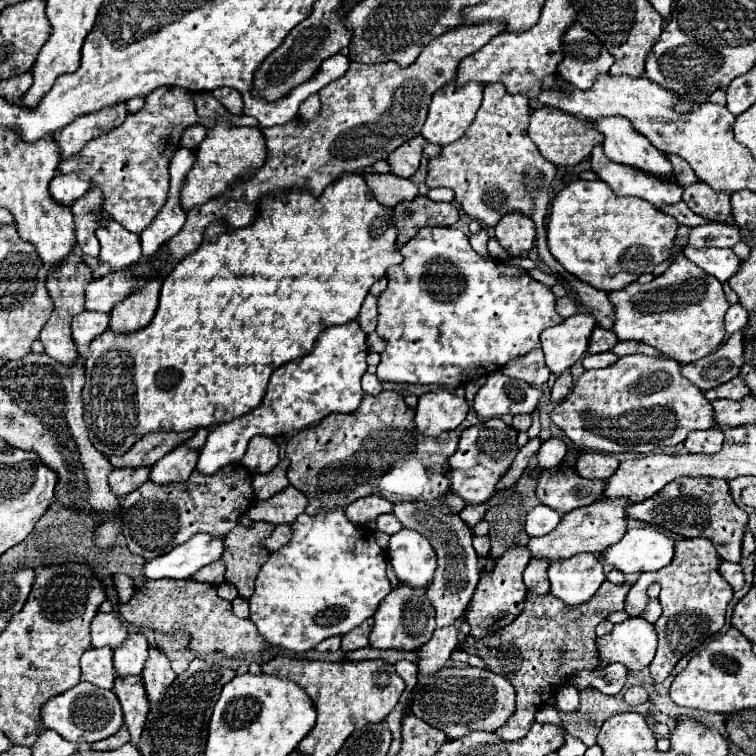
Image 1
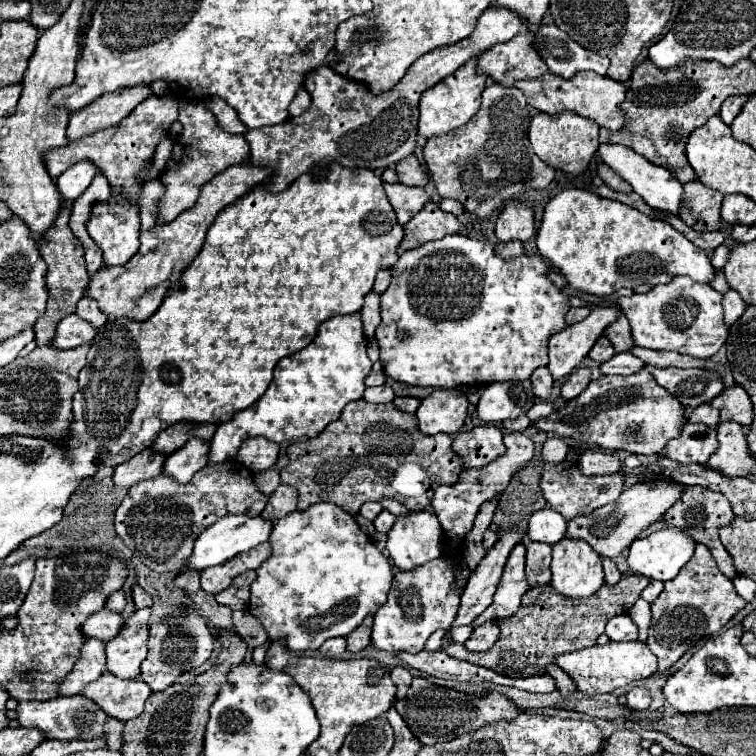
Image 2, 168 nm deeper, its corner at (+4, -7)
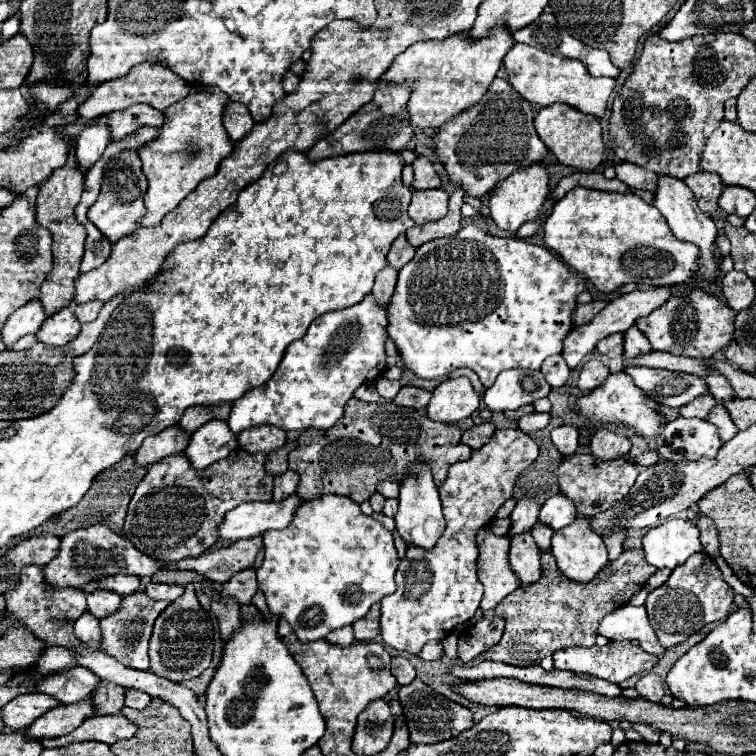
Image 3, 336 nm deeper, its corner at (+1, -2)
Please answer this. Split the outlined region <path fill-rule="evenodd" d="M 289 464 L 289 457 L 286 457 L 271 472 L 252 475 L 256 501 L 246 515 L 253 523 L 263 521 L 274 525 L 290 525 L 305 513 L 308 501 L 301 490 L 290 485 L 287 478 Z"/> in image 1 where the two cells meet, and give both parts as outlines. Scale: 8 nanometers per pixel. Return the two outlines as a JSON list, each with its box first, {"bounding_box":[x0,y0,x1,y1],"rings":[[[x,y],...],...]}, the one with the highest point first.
[{"bounding_box":[252,457,290,501],"rings":[[[286,457],[280,460],[271,472],[252,475],[252,486],[256,501],[268,500],[271,496],[275,496],[275,494],[287,488],[287,485],[290,485],[287,478],[289,464],[289,457]]]},{"bounding_box":[246,485,307,524],"rings":[[[292,485],[271,496],[268,500],[255,501],[246,515],[254,522],[293,524],[298,516],[305,513],[307,498],[301,490]]]}]

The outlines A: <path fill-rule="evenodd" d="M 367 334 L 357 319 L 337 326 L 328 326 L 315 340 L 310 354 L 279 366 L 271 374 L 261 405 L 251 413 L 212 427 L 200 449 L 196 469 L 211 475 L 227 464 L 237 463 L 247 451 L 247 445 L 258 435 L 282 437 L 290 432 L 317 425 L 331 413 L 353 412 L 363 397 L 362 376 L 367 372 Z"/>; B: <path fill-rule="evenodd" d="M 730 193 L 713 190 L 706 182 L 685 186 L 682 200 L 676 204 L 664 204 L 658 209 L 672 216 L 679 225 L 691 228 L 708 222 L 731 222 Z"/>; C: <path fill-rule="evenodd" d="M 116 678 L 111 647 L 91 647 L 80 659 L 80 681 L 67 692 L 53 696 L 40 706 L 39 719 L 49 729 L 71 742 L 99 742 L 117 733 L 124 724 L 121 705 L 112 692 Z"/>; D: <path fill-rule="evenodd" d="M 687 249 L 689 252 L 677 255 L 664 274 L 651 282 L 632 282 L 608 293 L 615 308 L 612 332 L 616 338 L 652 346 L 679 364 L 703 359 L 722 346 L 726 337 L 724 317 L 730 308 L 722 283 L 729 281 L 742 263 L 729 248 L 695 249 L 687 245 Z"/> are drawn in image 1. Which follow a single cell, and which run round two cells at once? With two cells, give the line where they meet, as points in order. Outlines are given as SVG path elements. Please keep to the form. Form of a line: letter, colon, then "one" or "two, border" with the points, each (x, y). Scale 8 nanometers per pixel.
A: one
B: two, border (682, 198), (692, 211), (702, 215), (709, 221)
C: two, border (80, 681), (86, 680), (99, 687), (111, 689)
D: two, border (686, 253), (686, 256), (692, 262), (722, 282)

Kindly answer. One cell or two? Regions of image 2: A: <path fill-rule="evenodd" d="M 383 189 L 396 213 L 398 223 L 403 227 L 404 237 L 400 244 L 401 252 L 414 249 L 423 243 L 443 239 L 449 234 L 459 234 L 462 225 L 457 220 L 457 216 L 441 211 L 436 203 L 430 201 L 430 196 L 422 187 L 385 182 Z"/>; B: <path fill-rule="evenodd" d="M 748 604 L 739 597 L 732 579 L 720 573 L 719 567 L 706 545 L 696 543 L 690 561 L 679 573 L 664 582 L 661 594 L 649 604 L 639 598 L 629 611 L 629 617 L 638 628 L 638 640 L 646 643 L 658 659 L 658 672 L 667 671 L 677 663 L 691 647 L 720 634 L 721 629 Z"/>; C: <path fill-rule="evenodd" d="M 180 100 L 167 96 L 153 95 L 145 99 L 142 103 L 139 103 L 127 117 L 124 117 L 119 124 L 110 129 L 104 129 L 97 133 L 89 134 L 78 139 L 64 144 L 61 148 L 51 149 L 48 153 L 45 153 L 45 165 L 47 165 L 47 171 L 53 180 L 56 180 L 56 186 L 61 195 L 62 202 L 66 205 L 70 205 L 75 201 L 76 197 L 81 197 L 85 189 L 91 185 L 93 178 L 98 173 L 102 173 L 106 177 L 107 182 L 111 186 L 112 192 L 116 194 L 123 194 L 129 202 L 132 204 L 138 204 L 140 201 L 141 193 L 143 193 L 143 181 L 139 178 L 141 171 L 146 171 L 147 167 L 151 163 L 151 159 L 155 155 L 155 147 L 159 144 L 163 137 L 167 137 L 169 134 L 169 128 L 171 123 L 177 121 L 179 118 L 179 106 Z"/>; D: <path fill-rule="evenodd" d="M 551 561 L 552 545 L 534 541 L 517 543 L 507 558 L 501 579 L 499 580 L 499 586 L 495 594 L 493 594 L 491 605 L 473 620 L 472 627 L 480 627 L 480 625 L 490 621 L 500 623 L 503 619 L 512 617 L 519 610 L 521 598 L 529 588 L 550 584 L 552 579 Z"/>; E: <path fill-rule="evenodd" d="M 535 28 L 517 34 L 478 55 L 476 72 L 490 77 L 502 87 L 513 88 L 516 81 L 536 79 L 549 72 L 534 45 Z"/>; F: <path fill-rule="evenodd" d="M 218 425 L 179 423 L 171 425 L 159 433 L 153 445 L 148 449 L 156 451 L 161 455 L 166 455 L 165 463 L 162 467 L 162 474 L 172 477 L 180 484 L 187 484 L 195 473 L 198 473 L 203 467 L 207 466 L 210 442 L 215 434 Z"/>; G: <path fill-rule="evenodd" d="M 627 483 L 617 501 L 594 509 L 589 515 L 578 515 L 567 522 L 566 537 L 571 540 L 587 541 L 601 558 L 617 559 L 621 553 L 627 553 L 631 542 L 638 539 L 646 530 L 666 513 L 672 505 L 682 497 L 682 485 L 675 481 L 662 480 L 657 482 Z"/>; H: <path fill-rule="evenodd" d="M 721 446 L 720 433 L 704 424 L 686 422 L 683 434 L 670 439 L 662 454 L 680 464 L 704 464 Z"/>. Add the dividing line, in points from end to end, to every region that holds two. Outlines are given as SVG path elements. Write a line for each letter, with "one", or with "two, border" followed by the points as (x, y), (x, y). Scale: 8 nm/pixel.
A: two, border (429, 201), (415, 214), (401, 225)
B: two, border (651, 604), (651, 621), (646, 642)
C: two, border (98, 172), (90, 160), (79, 160), (72, 164), (56, 180)
D: two, border (525, 543), (524, 577), (529, 587)
E: one
F: two, border (209, 442), (198, 437), (192, 437), (166, 456)
G: one
H: one

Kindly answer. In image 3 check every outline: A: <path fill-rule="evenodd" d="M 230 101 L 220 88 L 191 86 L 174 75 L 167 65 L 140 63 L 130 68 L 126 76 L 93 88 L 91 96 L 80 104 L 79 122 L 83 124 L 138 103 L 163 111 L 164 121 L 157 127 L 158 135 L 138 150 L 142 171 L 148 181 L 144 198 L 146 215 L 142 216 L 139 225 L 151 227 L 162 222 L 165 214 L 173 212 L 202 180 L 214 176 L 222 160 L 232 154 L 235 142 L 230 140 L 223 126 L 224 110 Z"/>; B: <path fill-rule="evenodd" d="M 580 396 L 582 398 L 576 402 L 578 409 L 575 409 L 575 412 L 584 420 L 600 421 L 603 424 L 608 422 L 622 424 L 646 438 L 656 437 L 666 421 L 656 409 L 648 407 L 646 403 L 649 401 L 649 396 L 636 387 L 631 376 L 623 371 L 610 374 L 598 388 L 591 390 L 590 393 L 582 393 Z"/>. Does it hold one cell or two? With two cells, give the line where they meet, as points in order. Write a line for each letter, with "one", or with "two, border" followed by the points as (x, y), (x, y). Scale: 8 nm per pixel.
A: two, border (192, 86), (183, 98), (162, 110)
B: one

